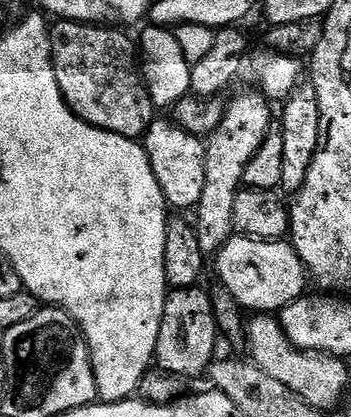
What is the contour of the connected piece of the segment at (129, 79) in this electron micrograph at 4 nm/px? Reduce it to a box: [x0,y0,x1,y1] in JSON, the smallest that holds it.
[50,20,156,139]

